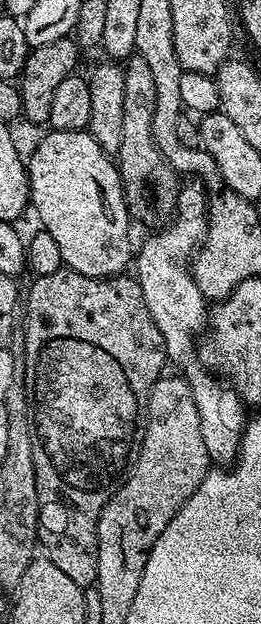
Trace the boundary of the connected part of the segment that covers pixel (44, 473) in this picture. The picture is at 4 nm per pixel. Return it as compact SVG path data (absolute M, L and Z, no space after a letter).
M63 269L56 273L48 273L47 275L37 276L33 280L34 284L30 287L30 292L25 292L24 295L24 328L26 330L26 373L25 373L25 387L26 392L29 395L30 400L30 425L31 425L31 443L32 443L32 457L35 459L35 481L36 489L38 490L39 497L39 525L38 525L38 538L41 546L46 546L44 551L45 558L52 561L52 565L57 565L61 571L63 571L68 578L72 581L76 581L76 585L83 589L87 587L93 587L98 581L98 522L100 521L100 513L104 509L104 505L115 493L113 486L106 487L114 478L117 480L119 477L127 474L128 468L133 464L134 460L138 458L138 451L142 448L142 438L144 437L145 422L146 422L146 406L150 400L150 391L154 388L154 383L157 379L162 378L164 374L164 368L167 366L168 360L166 357L166 346L164 345L164 337L160 333L160 329L156 329L156 321L152 321L152 313L148 313L148 305L144 305L144 293L140 289L137 278L131 277L129 274L123 273L121 275L115 275L108 279L97 279L96 277L84 277L84 273L76 273L69 269Z

